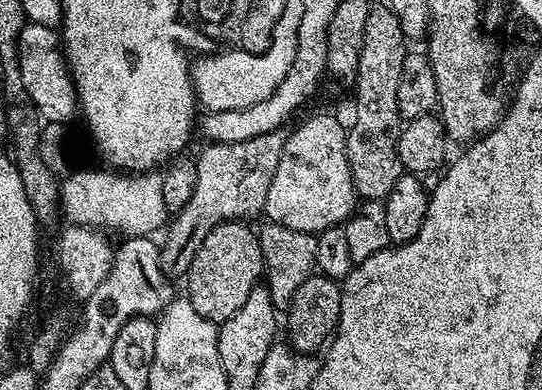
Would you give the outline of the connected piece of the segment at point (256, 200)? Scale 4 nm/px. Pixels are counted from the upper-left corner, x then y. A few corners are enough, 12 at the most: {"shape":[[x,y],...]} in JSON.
{"shape":[[286,131],[196,155],[195,196],[159,242],[184,279],[207,232],[264,211]]}

